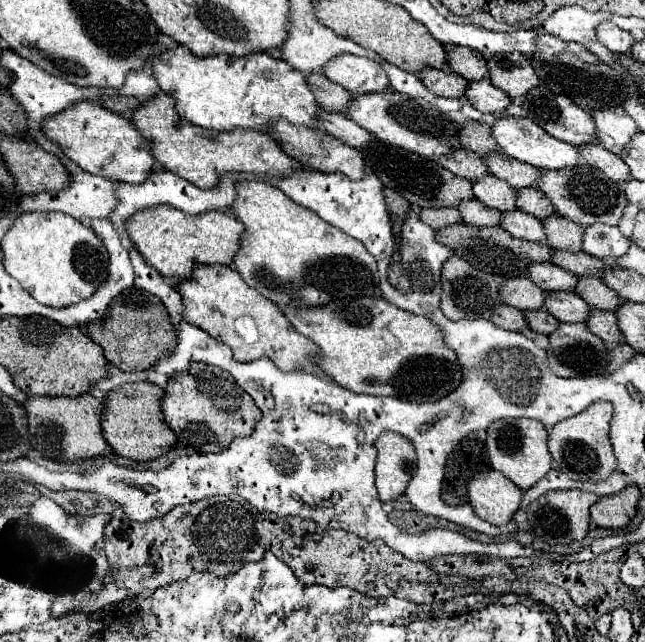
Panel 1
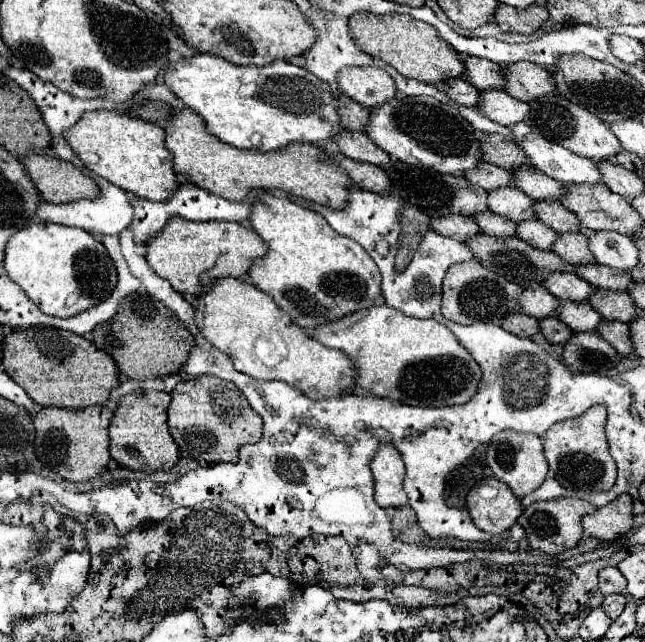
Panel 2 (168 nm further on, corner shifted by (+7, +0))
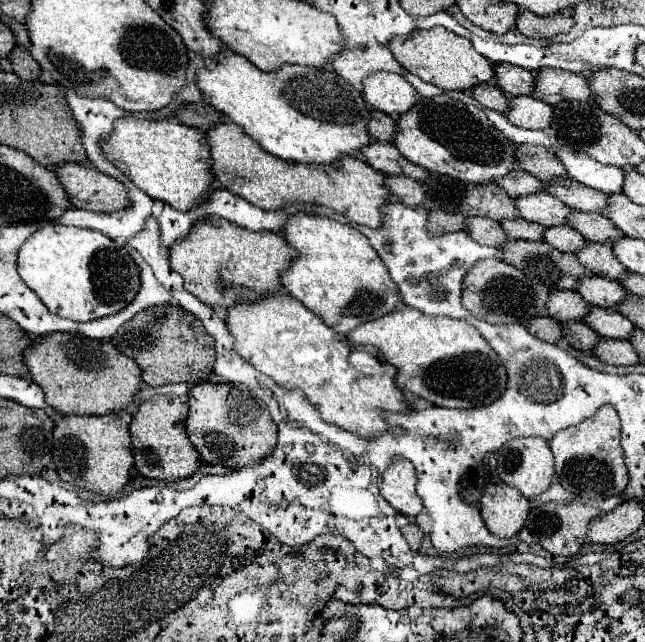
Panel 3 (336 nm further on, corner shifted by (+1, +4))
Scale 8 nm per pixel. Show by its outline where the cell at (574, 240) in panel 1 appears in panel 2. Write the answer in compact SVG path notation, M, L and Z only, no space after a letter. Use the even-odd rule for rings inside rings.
M561 233L551 251L561 255L571 265L595 263L593 253L589 251L589 237L585 233Z

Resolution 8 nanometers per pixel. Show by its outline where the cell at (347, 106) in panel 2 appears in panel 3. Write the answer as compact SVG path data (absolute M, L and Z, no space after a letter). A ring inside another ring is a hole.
M375 113L369 123L367 123L367 131L373 139L379 141L393 141L393 133L395 133L395 119L387 113Z

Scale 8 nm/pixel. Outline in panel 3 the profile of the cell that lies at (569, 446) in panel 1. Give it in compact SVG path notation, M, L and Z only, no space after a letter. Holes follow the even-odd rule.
M603 405L593 417L585 419L583 423L555 433L549 445L555 455L555 473L559 477L559 483L569 491L579 493L581 497L621 495L629 479L627 467L623 463L619 437L621 427L613 405Z

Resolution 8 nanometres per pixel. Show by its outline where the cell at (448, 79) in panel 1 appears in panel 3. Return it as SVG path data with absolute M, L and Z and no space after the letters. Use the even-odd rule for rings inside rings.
M481 83L481 85L475 85L473 87L473 97L487 109L493 109L493 111L499 111L499 113L505 113L507 111L507 97L503 93L499 93L501 89L495 87L495 85L487 85L487 83Z

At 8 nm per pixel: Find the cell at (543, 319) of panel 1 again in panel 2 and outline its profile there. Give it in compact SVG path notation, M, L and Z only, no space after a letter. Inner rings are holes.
M549 317L549 319L541 319L541 333L545 335L545 339L549 343L557 343L557 345L565 345L567 339L573 335L573 331L559 321L557 317Z

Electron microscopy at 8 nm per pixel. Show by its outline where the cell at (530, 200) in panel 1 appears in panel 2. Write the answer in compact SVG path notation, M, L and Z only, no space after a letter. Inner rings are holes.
M537 201L535 213L539 221L543 221L547 227L551 227L557 233L567 233L567 231L579 233L583 229L579 219L559 201Z

